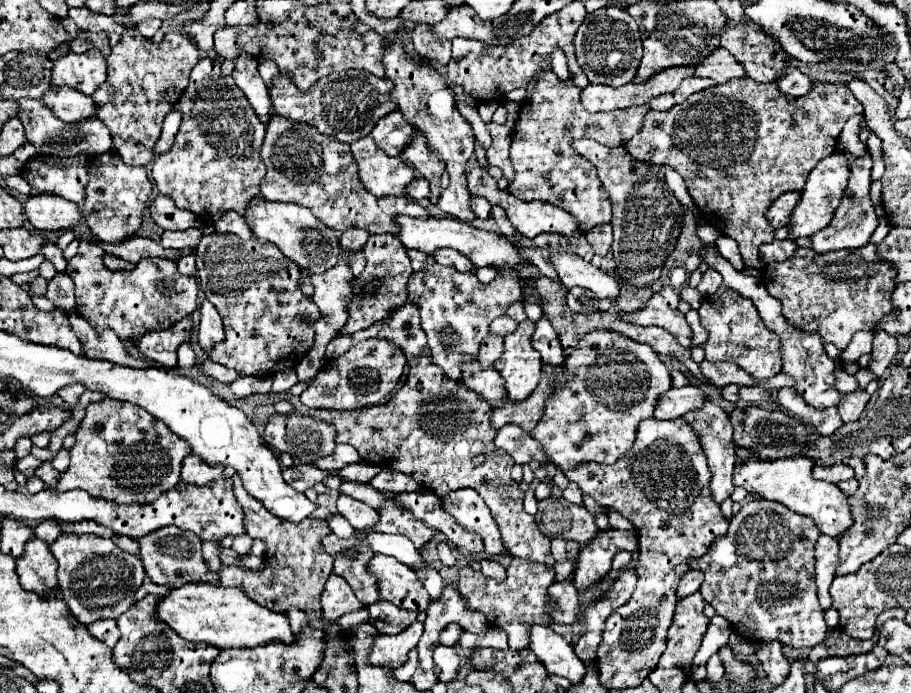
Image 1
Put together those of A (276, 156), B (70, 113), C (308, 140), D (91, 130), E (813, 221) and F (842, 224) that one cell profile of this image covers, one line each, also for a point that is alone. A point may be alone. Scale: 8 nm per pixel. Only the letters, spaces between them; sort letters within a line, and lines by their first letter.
A C
B
D
E
F

